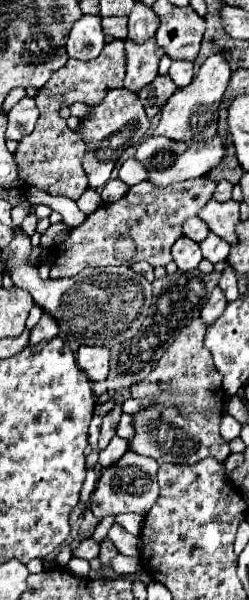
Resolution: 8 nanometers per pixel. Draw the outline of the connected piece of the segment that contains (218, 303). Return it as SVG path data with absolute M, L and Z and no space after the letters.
M217 286L217 288L211 292L211 298L209 298L207 306L201 310L201 318L205 320L205 324L213 324L213 320L217 320L217 318L223 314L225 306L227 306L227 298L223 296L221 288Z

